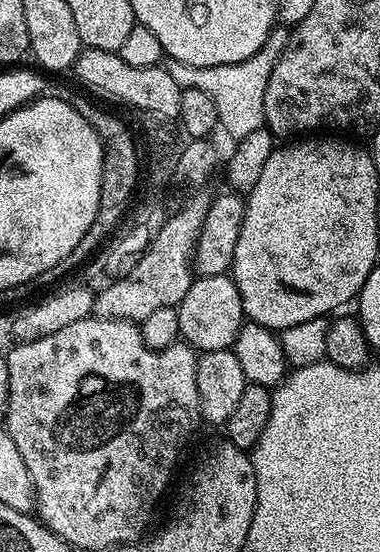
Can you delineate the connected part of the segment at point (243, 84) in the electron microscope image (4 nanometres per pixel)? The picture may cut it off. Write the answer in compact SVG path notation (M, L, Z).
M275 25L269 38L252 58L244 62L226 63L212 67L194 67L178 60L167 59L164 67L168 70L176 83L184 88L196 88L211 95L217 106L217 116L221 131L239 140L252 134L265 125L264 93L268 86L271 72L279 61L280 54L287 48L290 41L291 29L287 25Z

